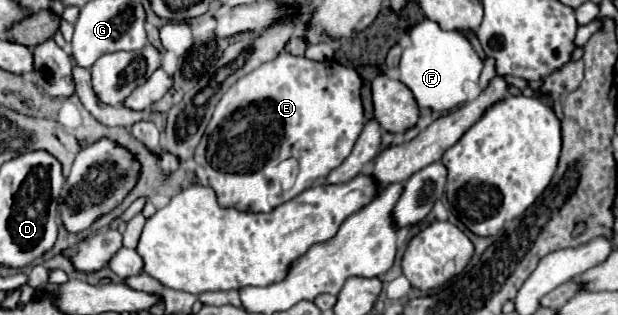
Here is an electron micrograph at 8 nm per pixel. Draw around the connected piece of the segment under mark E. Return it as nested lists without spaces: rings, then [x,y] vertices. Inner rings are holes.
[[[288,52],[278,54],[276,60],[266,62],[240,78],[220,98],[204,138],[200,140],[194,154],[198,164],[198,182],[216,192],[218,204],[222,208],[236,208],[244,212],[268,212],[296,198],[296,194],[312,188],[320,178],[326,178],[352,152],[352,146],[366,122],[360,88],[362,80],[354,68],[342,66],[338,62],[314,62],[304,56],[292,56]],[[288,156],[298,160],[300,172],[294,186],[290,190],[282,190],[276,176],[276,166]]]

